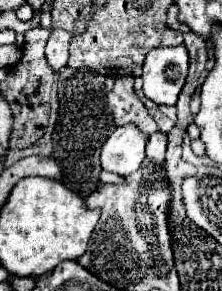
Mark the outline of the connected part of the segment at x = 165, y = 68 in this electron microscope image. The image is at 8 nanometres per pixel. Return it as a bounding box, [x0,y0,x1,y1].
[144,46,188,106]

